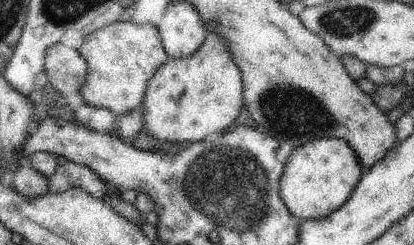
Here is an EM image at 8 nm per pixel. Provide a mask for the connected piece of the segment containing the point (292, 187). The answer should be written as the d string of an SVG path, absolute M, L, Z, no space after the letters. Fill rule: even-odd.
M338 138L307 141L305 145L295 148L280 179L279 193L287 209L302 222L326 218L342 208L364 172L356 156L356 152Z

